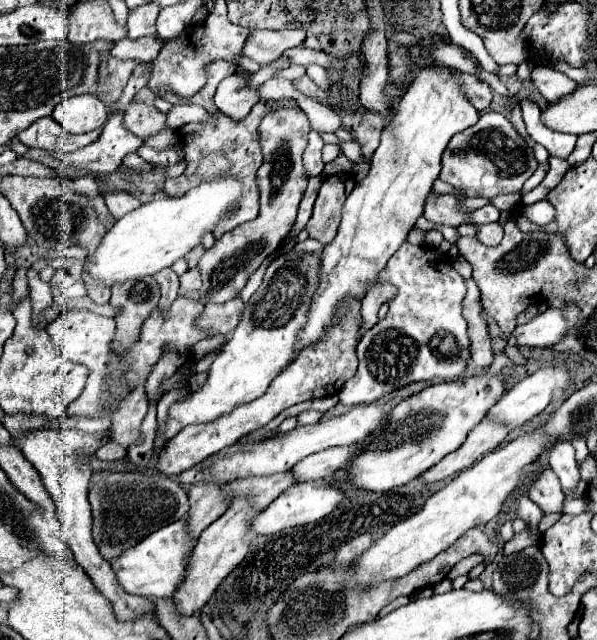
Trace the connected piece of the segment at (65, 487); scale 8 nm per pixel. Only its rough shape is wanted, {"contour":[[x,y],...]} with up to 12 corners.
{"contour":[[37,430],[17,438],[55,500],[63,538],[117,620],[153,612],[117,584],[91,538],[83,464],[109,432]]}

